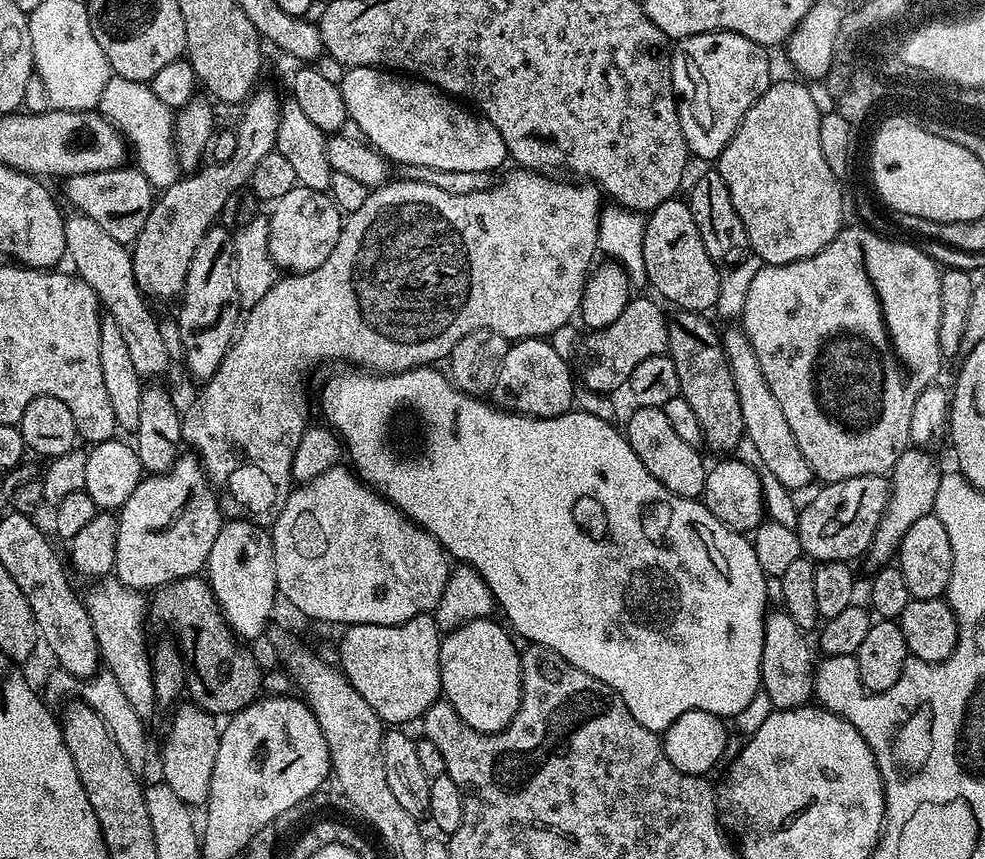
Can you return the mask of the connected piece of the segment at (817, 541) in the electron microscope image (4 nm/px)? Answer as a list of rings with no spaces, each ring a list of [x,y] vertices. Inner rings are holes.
[[[859,476],[858,478],[846,478],[842,482],[824,484],[821,492],[799,509],[796,517],[795,531],[801,542],[801,550],[805,557],[816,562],[825,560],[855,561],[855,556],[863,557],[868,547],[872,544],[874,530],[878,530],[882,514],[888,505],[890,495],[890,480],[883,476]]]

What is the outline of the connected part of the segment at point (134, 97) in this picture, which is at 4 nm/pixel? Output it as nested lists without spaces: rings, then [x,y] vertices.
[[[114,74],[106,82],[106,90],[102,90],[98,111],[124,135],[125,141],[130,145],[131,155],[132,152],[136,155],[135,167],[146,174],[152,185],[159,185],[159,180],[169,179],[170,109],[162,106],[152,87],[143,80],[131,80]]]

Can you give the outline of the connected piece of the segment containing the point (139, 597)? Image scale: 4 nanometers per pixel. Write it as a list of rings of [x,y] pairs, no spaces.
[[[100,578],[96,584],[83,597],[86,610],[90,614],[90,622],[94,626],[94,634],[98,638],[98,650],[103,667],[118,681],[118,686],[122,686],[122,694],[126,694],[130,706],[140,717],[148,718],[152,711],[157,711],[156,687],[152,681],[152,657],[149,649],[144,649],[144,604],[146,608],[146,596],[144,592],[136,592],[133,588],[128,588],[120,580],[115,578]]]

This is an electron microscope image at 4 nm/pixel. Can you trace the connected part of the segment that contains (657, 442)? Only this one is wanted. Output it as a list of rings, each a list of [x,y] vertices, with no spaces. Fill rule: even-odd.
[[[633,407],[631,411],[632,417],[628,420],[626,435],[634,454],[642,458],[642,466],[646,466],[646,470],[650,470],[650,474],[658,478],[658,482],[662,482],[662,486],[666,486],[666,490],[673,492],[675,496],[691,500],[703,497],[708,468],[700,457],[701,449],[690,446],[690,442],[685,442],[671,428],[663,408]]]

